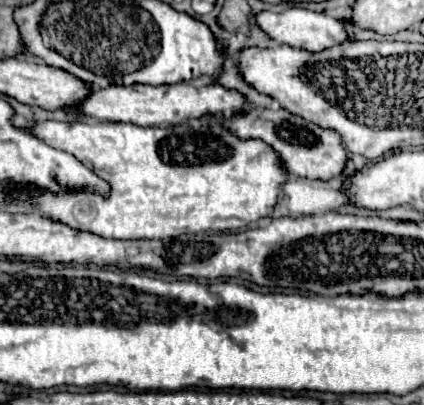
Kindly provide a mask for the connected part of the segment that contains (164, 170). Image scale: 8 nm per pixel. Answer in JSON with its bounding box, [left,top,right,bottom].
[26,121,288,239]

